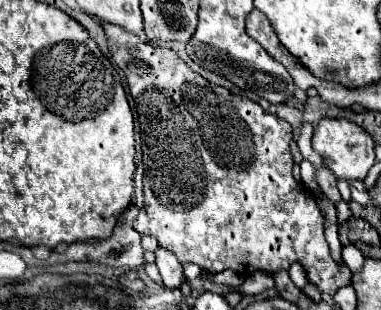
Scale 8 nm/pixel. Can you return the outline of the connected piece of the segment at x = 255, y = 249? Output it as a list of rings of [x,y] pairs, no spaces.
[[[100,22],[104,32],[106,32],[106,40],[108,40],[108,50],[110,50],[110,56],[114,60],[114,64],[124,70],[126,74],[126,80],[128,80],[128,88],[130,88],[130,94],[132,94],[132,100],[134,100],[134,106],[136,106],[136,112],[138,112],[138,122],[140,122],[140,132],[142,132],[142,152],[144,152],[144,206],[138,214],[138,218],[134,220],[134,228],[140,232],[140,234],[150,234],[154,236],[162,248],[170,250],[182,264],[186,262],[194,262],[198,264],[204,272],[222,272],[222,270],[234,270],[238,272],[238,276],[242,278],[248,278],[252,276],[254,272],[268,272],[268,274],[274,274],[278,270],[288,270],[292,262],[300,262],[306,270],[306,276],[310,282],[314,282],[320,292],[324,294],[334,294],[338,288],[346,286],[346,282],[350,284],[352,280],[352,274],[348,268],[338,268],[336,262],[332,260],[330,252],[328,252],[328,244],[326,244],[326,238],[324,238],[324,216],[316,204],[316,196],[314,192],[310,192],[302,182],[294,180],[292,176],[292,166],[294,166],[294,160],[292,160],[292,154],[290,154],[290,142],[292,142],[292,126],[262,110],[262,106],[258,102],[252,102],[250,98],[242,96],[242,94],[234,94],[230,92],[226,86],[222,84],[214,84],[214,82],[208,82],[206,78],[202,78],[200,74],[192,72],[180,58],[174,50],[170,48],[162,48],[162,46],[152,46],[150,42],[142,42],[138,36],[126,32],[124,28],[120,26],[114,26],[114,24],[108,24],[108,22]]]

